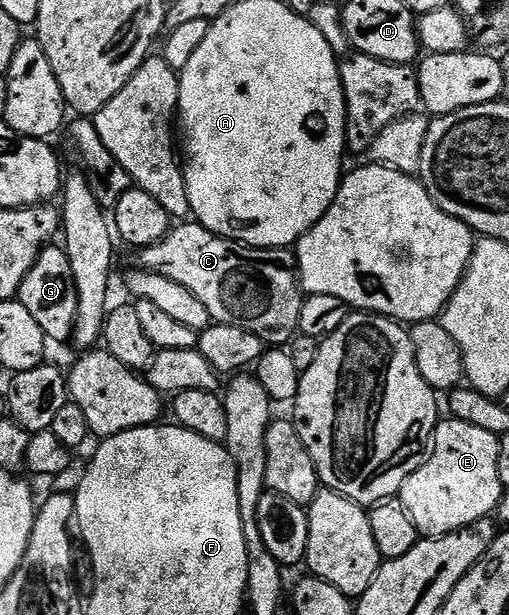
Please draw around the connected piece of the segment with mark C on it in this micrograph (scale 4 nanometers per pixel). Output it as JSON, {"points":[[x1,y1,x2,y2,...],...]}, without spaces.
{"points":[[180,222,158,243,139,249,139,267,186,286,217,324,242,326,258,334,268,346,284,346,299,333,305,297,296,266,296,253,288,248,252,248,225,236,215,236,199,222]]}

